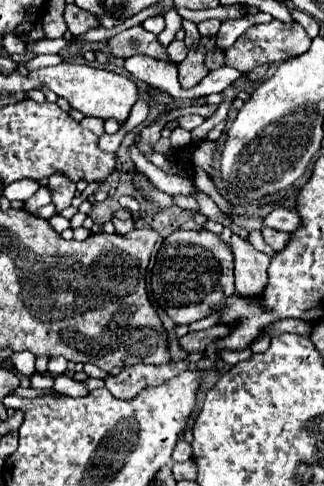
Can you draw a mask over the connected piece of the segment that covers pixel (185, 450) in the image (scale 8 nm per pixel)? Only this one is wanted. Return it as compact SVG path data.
M178 440L176 448L174 448L174 454L172 454L172 458L174 458L176 462L190 460L190 458L192 458L192 448L190 448L190 444L186 444L184 440Z

